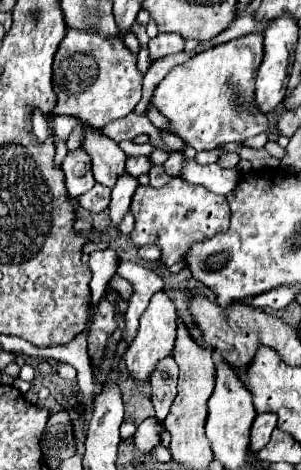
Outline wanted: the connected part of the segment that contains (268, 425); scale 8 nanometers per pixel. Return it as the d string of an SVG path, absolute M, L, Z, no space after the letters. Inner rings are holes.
M259 413L253 421L253 427L251 427L251 451L257 453L259 449L263 449L275 427L277 427L275 413Z

